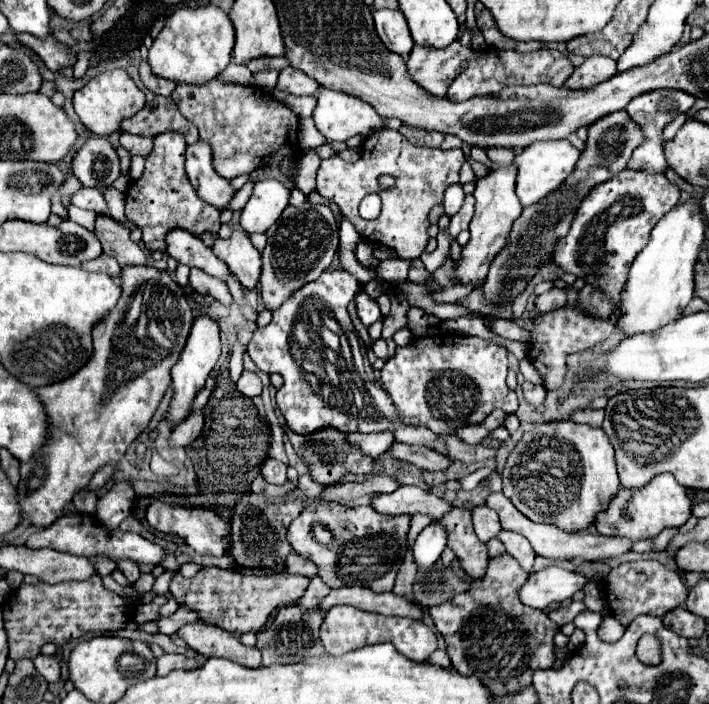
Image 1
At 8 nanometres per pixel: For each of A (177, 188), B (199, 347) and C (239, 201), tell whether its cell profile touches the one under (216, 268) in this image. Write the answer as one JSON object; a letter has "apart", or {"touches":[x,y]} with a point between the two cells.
{"A":{"touches":[178,228]},"B":"apart","C":"apart"}

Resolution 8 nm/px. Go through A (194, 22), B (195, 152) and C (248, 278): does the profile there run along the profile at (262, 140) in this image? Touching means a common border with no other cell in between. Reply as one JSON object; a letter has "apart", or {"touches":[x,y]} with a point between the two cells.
{"A":{"touches":[196,85]},"B":{"touches":[212,161]},"C":"apart"}

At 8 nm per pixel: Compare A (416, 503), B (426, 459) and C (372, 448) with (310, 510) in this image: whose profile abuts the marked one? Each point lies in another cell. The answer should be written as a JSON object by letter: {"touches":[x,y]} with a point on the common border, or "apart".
{"A":{"touches":[388,513]},"B":"apart","C":"apart"}

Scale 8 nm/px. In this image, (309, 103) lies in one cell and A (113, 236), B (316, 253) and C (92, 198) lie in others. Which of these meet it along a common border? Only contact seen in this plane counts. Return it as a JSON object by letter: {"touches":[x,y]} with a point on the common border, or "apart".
{"A":"apart","B":"apart","C":"apart"}

